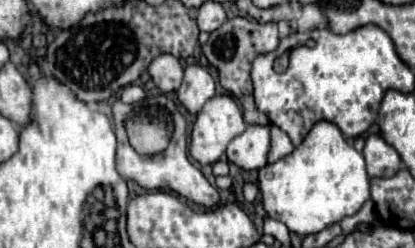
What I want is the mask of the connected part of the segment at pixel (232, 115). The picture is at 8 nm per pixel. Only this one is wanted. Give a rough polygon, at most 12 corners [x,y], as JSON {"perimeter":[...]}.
{"perimeter":[[214,95],[192,129],[190,155],[216,163],[246,123],[230,95]]}

